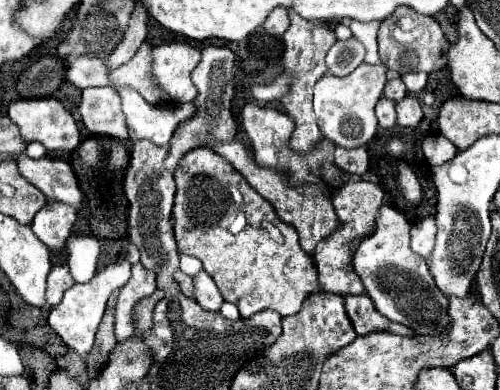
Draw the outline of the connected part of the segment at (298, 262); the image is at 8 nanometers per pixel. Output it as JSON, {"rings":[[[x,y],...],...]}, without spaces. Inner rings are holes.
{"rings":[[[199,147],[189,151],[187,155],[183,155],[183,159],[175,169],[175,181],[177,181],[177,193],[175,193],[173,217],[175,217],[177,247],[185,255],[201,259],[203,269],[215,279],[223,299],[237,305],[241,317],[249,317],[265,309],[273,309],[283,317],[295,315],[301,309],[307,295],[321,291],[317,269],[313,265],[313,259],[301,249],[297,231],[291,225],[283,223],[273,211],[271,203],[265,201],[259,193],[255,193],[255,189],[249,187],[247,181],[221,155],[217,155],[209,147]],[[261,221],[269,221],[277,229],[281,229],[285,243],[277,245],[275,241],[271,241],[271,237],[261,229]]]}

